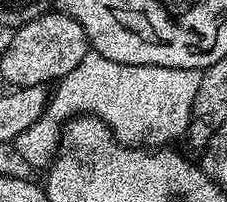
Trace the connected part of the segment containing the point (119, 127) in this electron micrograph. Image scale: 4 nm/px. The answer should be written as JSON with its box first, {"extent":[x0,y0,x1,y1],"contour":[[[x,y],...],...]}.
{"extent":[16,52,202,171],"contour":[[[88,52],[73,72],[58,79],[40,118],[17,137],[16,149],[36,171],[46,171],[53,161],[53,148],[59,145],[64,125],[80,116],[101,119],[124,144],[151,144],[154,138],[160,138],[163,144],[170,143],[167,142],[170,138],[178,134],[180,137],[186,131],[202,79],[198,70],[126,66]]]}

